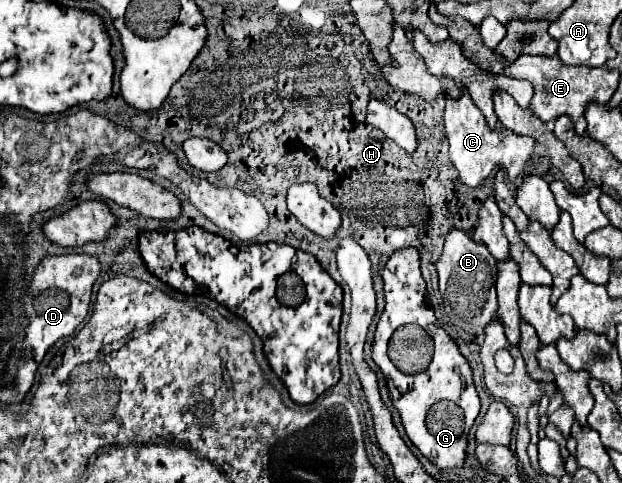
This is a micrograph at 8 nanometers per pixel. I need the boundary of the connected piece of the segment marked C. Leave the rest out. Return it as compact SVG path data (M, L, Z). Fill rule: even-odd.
M464 88L458 100L446 98L444 126L446 126L446 136L450 142L450 158L460 174L460 180L472 188L480 186L496 166L504 168L508 172L508 178L514 182L524 172L526 162L534 148L534 140L528 136L512 134L512 130L504 130L504 128L486 126L484 114L476 108L476 104L472 102L470 94Z

